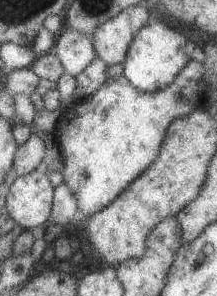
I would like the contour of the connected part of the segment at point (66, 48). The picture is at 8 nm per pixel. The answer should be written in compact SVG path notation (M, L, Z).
M70 26L55 39L52 51L60 59L65 74L74 77L97 58L92 38Z

